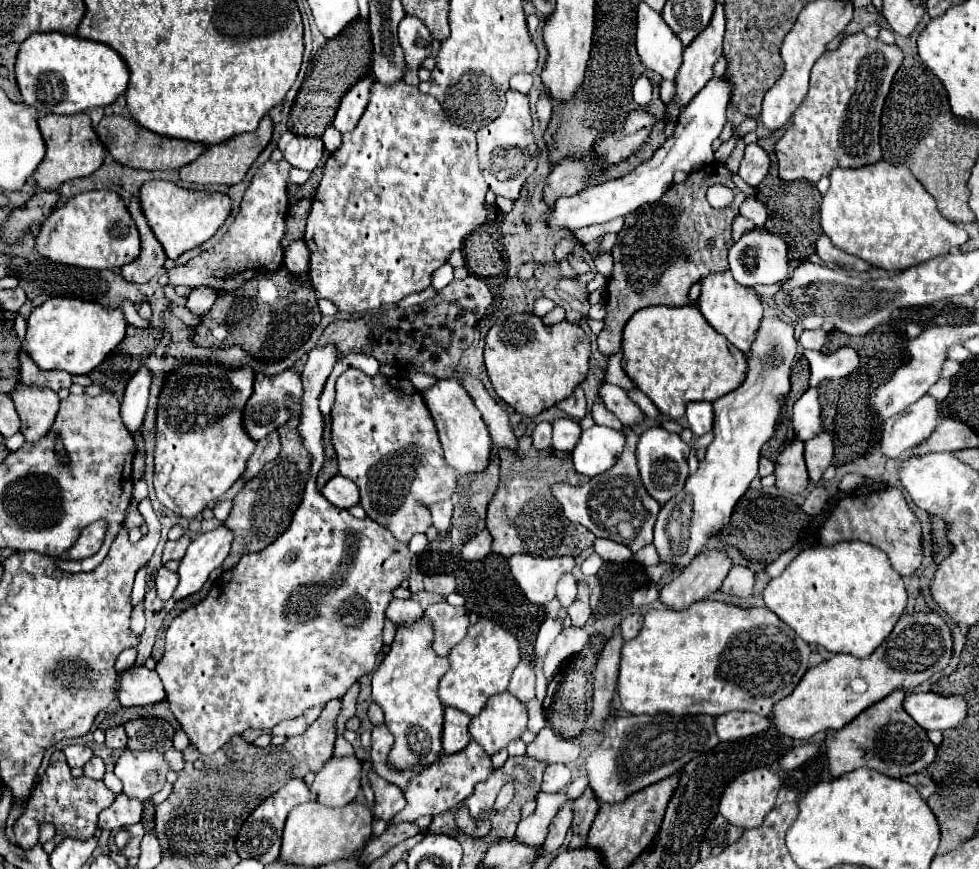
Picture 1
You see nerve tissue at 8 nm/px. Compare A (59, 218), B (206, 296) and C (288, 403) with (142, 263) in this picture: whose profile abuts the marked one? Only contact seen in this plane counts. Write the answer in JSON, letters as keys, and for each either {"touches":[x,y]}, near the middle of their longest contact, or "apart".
{"A":{"touches":[138,236]},"B":"apart","C":"apart"}

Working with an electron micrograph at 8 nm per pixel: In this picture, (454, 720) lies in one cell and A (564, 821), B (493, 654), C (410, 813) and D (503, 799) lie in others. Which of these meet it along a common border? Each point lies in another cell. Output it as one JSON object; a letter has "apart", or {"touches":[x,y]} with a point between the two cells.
{"A":"apart","B":{"touches":[459,710]},"C":{"touches":[458,751]},"D":"apart"}

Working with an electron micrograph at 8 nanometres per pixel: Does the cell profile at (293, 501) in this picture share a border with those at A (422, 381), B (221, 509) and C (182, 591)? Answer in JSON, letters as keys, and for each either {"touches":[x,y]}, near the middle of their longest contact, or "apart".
{"A":"apart","B":{"touches":[229,512]},"C":{"touches":[231,542]}}

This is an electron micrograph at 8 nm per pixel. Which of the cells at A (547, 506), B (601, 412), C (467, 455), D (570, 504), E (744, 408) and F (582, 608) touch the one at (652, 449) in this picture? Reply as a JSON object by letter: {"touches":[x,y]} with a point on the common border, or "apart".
{"A":"apart","B":"apart","C":"apart","D":{"touches":[640,477]},"E":{"touches":[677,492]},"F":"apart"}

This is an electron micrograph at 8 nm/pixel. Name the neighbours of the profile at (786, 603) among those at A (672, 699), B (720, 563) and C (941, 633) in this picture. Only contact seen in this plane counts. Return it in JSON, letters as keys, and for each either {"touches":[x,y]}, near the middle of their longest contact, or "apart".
{"A":{"touches":[785,623]},"B":"apart","C":{"touches":[882,641]}}

